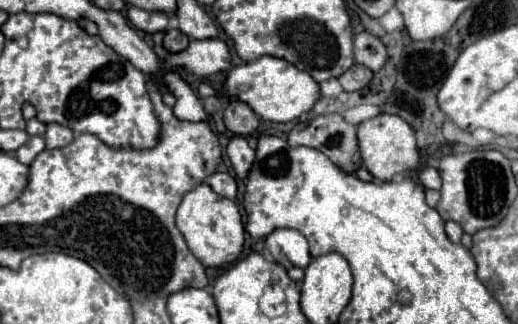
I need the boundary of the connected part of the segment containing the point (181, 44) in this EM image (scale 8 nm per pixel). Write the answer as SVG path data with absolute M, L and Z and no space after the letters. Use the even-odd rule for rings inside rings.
M170 29L170 31L164 35L164 47L166 47L168 51L172 51L172 53L186 49L188 43L190 43L190 39L188 39L184 33L180 33L180 29Z

